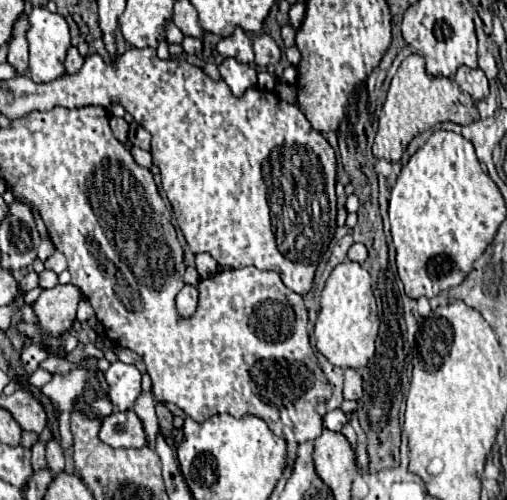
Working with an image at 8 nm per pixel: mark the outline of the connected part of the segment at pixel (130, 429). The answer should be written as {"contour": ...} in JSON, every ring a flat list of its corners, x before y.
{"contour":[[115,410,103,420,99,428,99,440,113,448,143,448,145,432,133,410]]}

